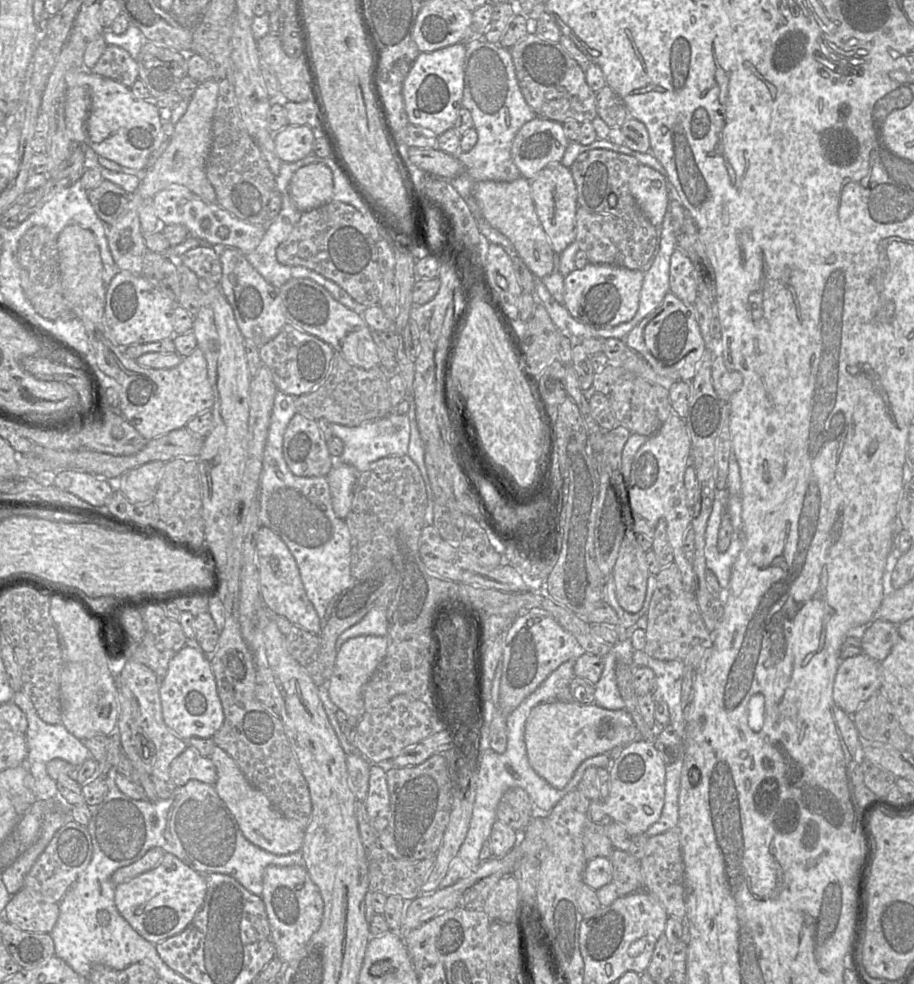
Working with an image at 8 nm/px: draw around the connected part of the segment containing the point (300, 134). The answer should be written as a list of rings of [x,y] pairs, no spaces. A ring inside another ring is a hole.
[[[287,125],[274,133],[275,152],[284,163],[292,163],[312,154],[316,139],[309,126]]]

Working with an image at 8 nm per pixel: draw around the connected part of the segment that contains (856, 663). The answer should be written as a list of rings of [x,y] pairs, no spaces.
[[[864,653],[840,660],[833,684],[835,704],[852,715],[881,687],[878,661]]]

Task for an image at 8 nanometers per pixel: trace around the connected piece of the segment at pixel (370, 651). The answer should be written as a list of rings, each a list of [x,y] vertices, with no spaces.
[[[357,636],[347,640],[337,651],[335,666],[326,685],[335,706],[346,714],[360,718],[365,713],[363,689],[386,655],[387,636]]]

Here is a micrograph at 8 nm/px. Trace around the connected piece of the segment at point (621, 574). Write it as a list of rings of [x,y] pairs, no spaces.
[[[627,528],[617,561],[612,571],[617,600],[630,613],[648,607],[656,588],[655,575],[649,573],[645,551],[636,541],[636,534]]]

